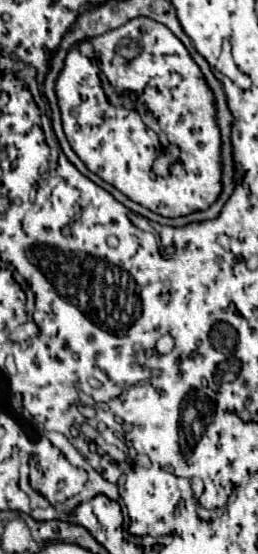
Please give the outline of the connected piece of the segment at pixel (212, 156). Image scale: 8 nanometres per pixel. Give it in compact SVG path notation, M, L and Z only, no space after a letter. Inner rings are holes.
M145 16L133 18L123 28L105 32L91 40L95 58L81 54L79 46L65 58L65 68L57 78L55 90L61 106L63 128L71 148L77 156L109 184L125 196L167 218L187 216L191 212L207 210L223 192L223 160L221 160L221 132L217 124L215 96L201 74L201 68L189 56L173 32ZM117 38L129 38L141 46L141 54L127 60L117 52ZM101 74L117 88L143 90L141 100L153 112L159 126L167 132L171 144L179 146L183 164L171 170L171 178L161 178L153 172L153 160L161 152L157 134L143 124L135 108L115 108L101 86Z

